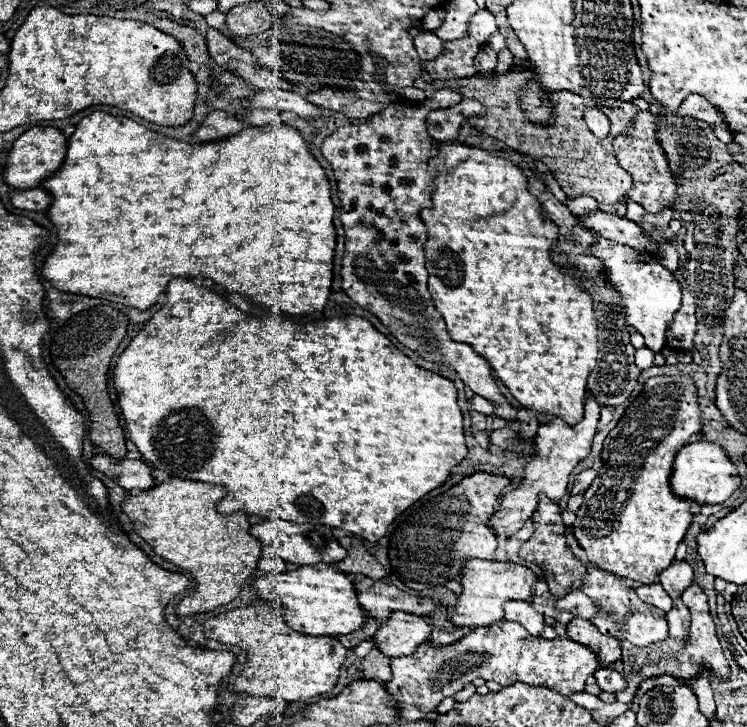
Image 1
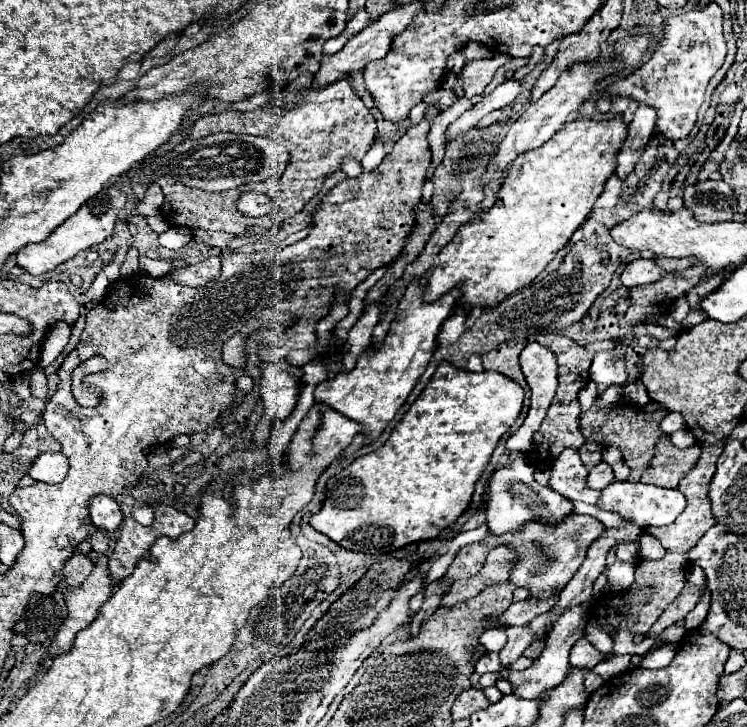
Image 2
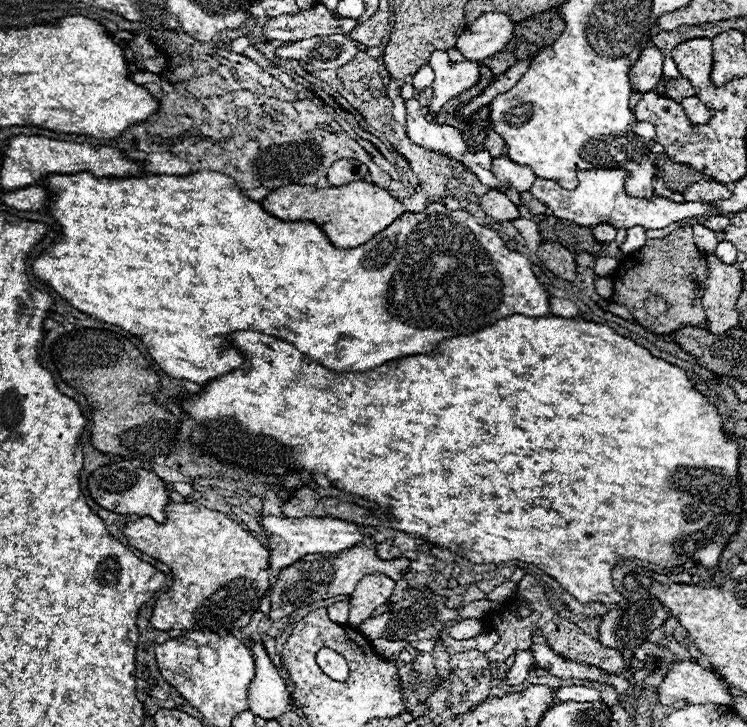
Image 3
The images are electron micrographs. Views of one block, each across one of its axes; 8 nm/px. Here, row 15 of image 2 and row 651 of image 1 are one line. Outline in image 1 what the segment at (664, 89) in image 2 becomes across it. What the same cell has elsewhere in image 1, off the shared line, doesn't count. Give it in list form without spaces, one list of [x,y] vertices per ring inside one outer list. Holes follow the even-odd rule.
[[[690,584],[690,586],[682,592],[682,600],[686,602],[688,610],[692,612],[692,626],[690,626],[690,634],[688,634],[688,644],[686,644],[686,648],[682,650],[682,658],[678,658],[678,654],[676,654],[676,656],[666,654],[658,664],[638,666],[638,668],[630,670],[630,674],[628,674],[628,678],[626,678],[628,688],[626,688],[624,692],[615,693],[618,702],[622,702],[622,704],[632,702],[636,688],[638,688],[644,680],[648,680],[648,678],[652,678],[652,676],[664,676],[664,674],[668,674],[668,676],[674,676],[674,678],[678,678],[678,680],[682,680],[682,682],[688,682],[688,680],[694,680],[696,674],[698,674],[700,670],[704,670],[704,668],[710,668],[716,676],[722,676],[722,678],[728,676],[730,666],[728,666],[728,660],[724,658],[722,648],[720,648],[720,642],[718,642],[718,638],[716,638],[716,626],[714,626],[714,620],[712,620],[712,616],[710,616],[708,598],[706,598],[704,590],[702,590],[698,584]]]

